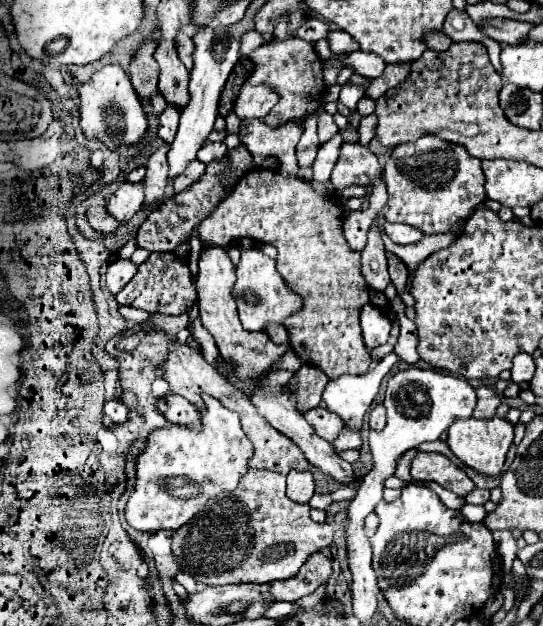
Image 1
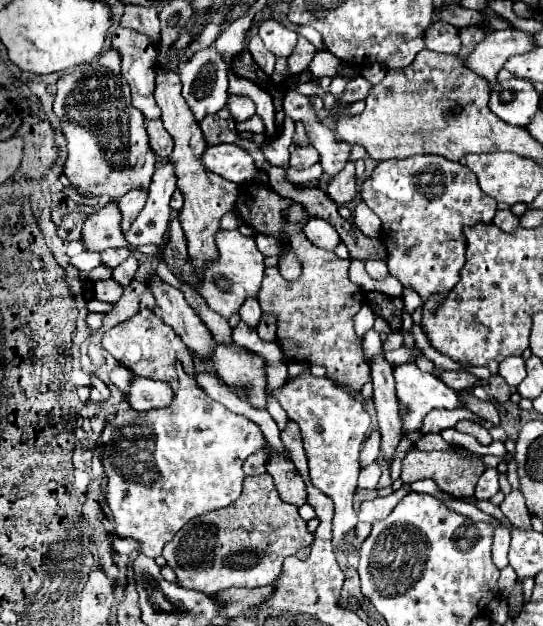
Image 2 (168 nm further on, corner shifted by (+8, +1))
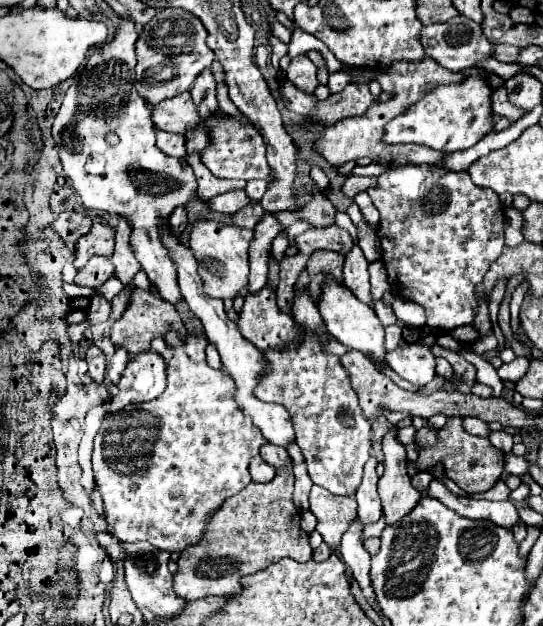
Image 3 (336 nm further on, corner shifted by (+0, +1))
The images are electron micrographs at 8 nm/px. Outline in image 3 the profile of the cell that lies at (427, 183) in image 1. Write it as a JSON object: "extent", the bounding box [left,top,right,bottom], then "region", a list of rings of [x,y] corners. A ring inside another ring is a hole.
{"extent":[368,165,504,329],"region":[[[430,165],[392,167],[378,177],[380,185],[368,189],[374,207],[380,211],[378,237],[388,281],[396,297],[410,299],[424,307],[426,325],[434,329],[456,329],[470,325],[478,311],[476,285],[484,281],[490,263],[504,249],[504,207],[492,189],[480,189],[468,177],[468,171],[454,173]]]}

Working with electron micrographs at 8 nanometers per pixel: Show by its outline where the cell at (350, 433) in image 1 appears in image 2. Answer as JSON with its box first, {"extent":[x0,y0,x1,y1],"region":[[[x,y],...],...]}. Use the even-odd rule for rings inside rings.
{"extent":[274,373,370,551],"region":[[[310,373],[286,381],[278,391],[274,391],[274,397],[280,401],[288,417],[300,425],[300,431],[304,435],[304,449],[308,457],[312,485],[322,493],[326,493],[336,505],[332,523],[332,537],[334,537],[332,543],[336,551],[342,551],[344,533],[356,527],[358,523],[358,517],[352,507],[352,495],[360,473],[360,457],[358,457],[360,445],[370,431],[370,415],[364,411],[360,399],[348,397],[348,393],[338,389],[330,379],[312,377]]]}

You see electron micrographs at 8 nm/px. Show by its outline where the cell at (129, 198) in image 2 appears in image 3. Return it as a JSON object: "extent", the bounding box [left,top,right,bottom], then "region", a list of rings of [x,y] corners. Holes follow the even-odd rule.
{"extent":[110,219,142,285],"region":[[[118,219],[118,225],[116,225],[116,249],[114,249],[114,255],[110,257],[110,263],[114,265],[114,277],[124,281],[124,285],[130,285],[134,275],[142,269],[140,263],[136,261],[130,245],[128,245],[128,237],[130,237],[130,231],[128,229],[128,223],[124,219]]]}

